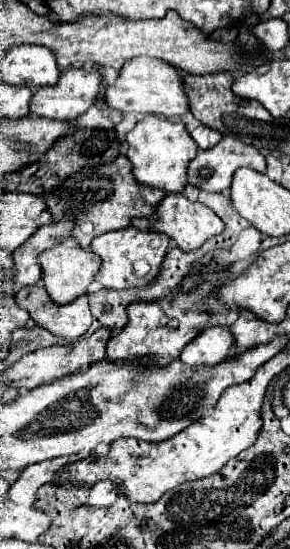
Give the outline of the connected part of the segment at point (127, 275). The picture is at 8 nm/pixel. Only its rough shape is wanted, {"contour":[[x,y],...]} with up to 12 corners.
{"contour":[[125,227],[95,237],[107,289],[147,285],[169,237]]}

